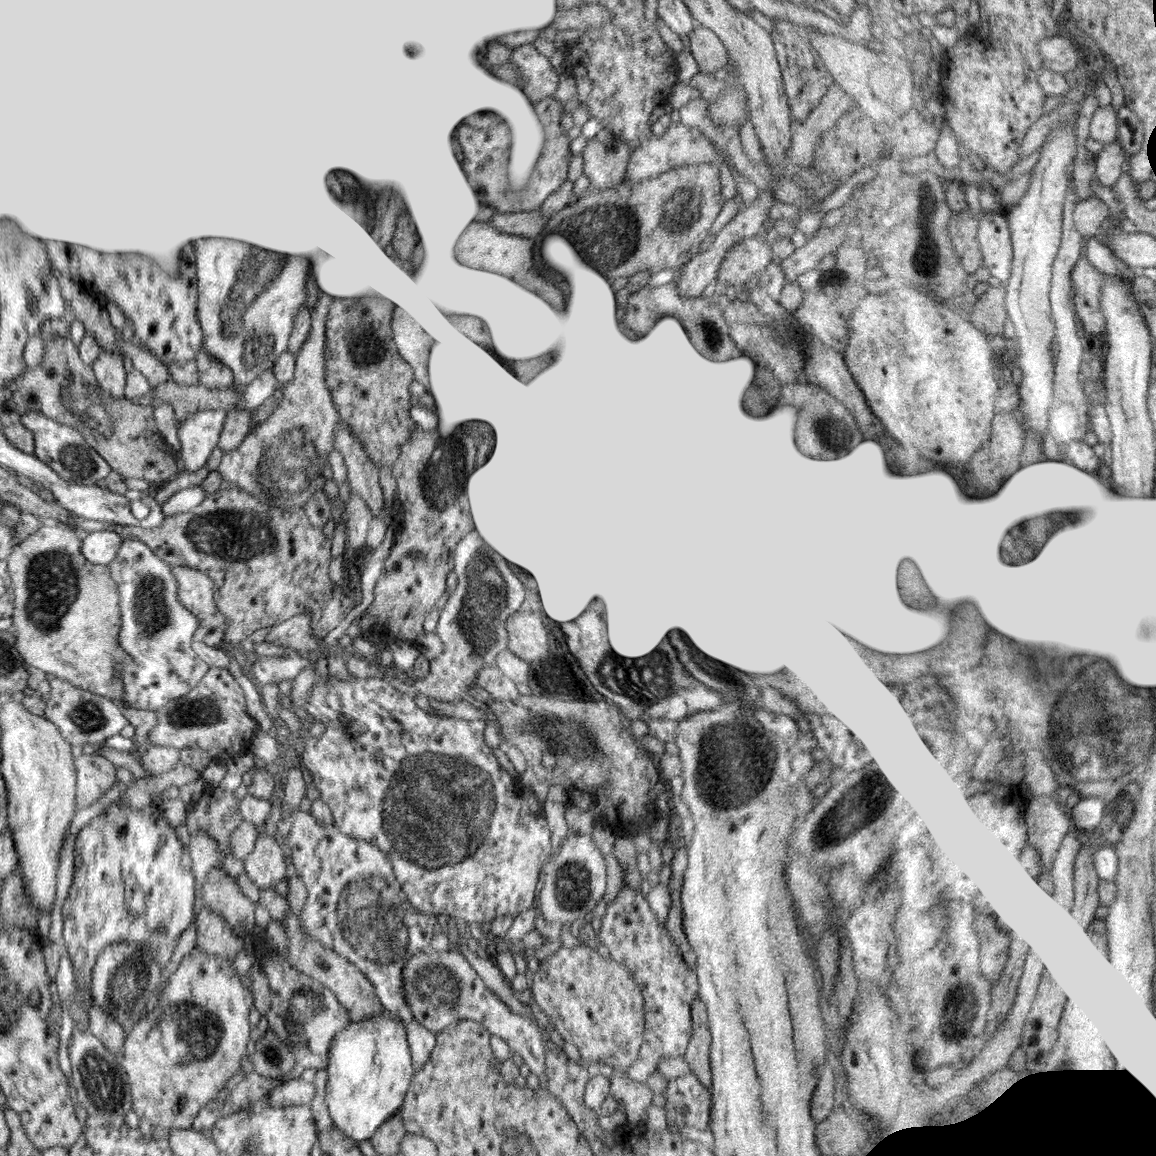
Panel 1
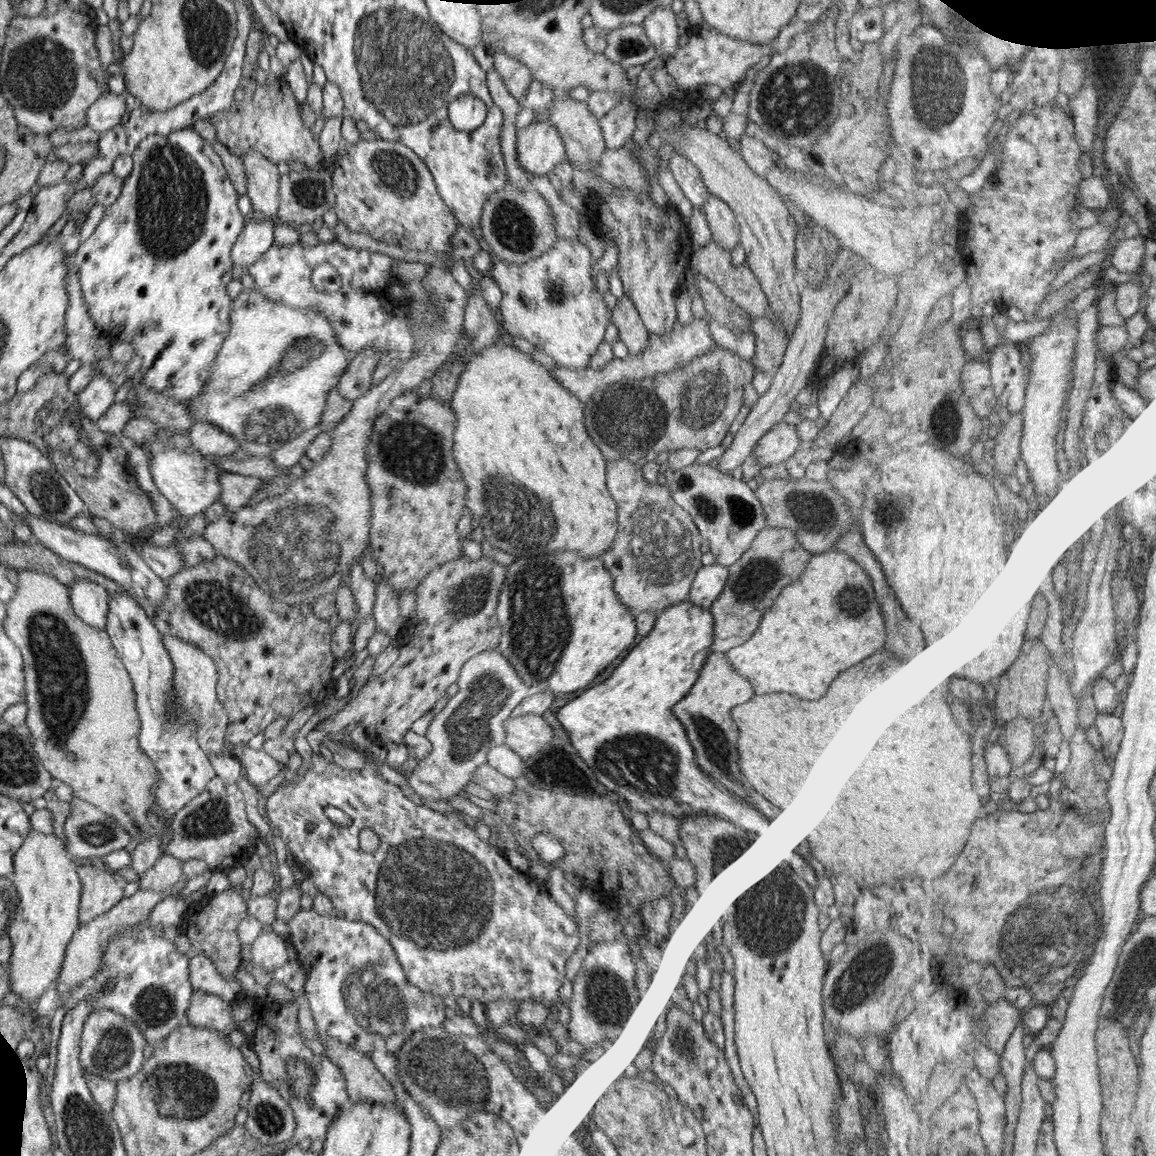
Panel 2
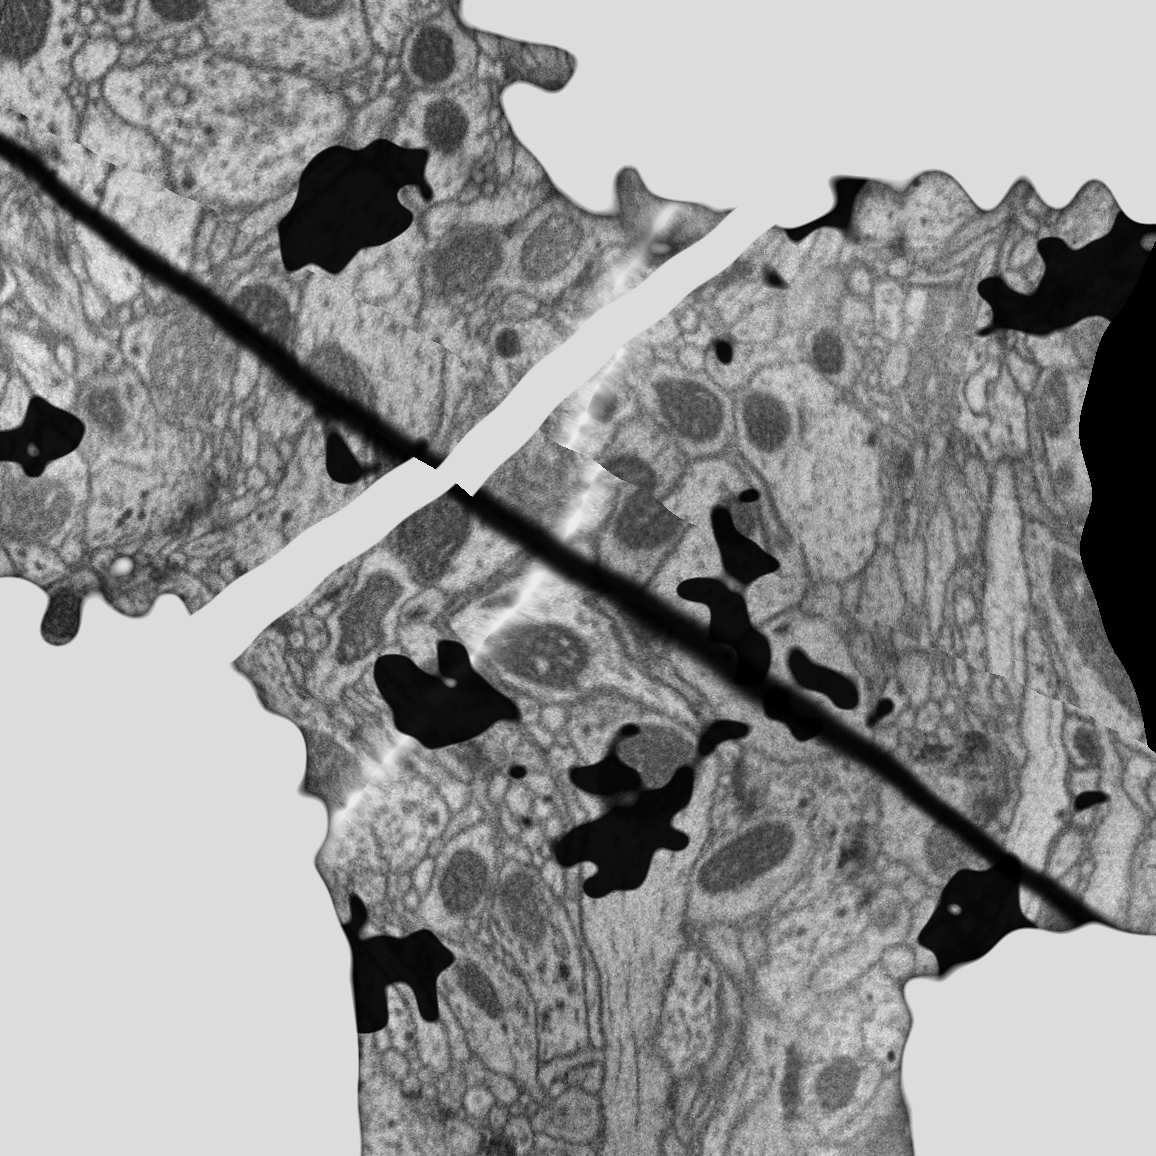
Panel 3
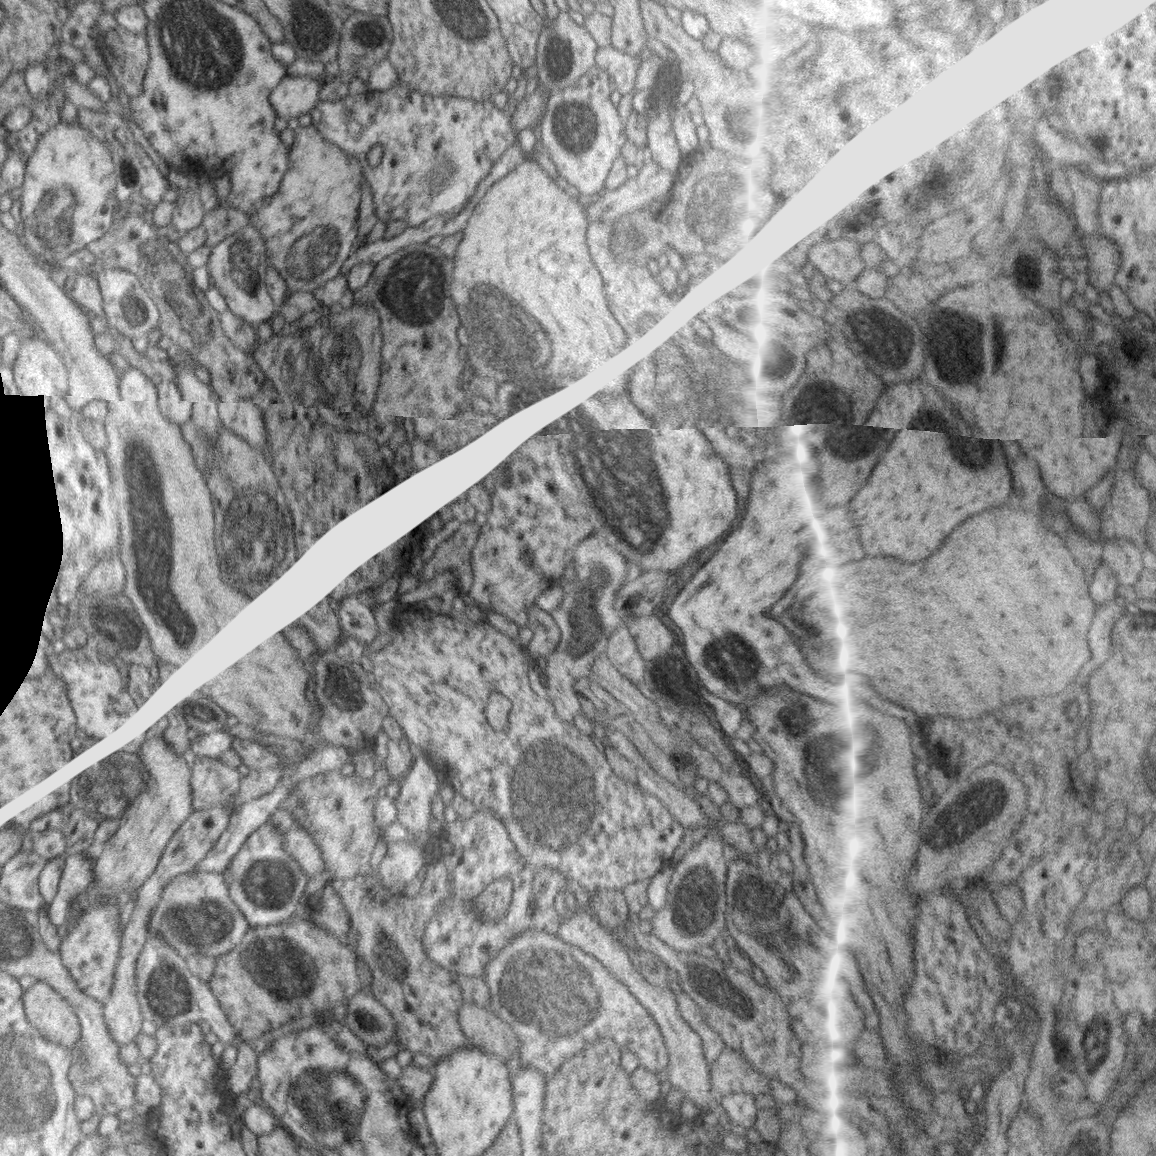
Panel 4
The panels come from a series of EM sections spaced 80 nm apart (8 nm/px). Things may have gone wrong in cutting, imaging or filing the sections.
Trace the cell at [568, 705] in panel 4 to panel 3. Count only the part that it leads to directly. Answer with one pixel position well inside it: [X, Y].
[366, 621]

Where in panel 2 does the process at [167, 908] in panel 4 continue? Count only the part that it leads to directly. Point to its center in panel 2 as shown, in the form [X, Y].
[111, 1047]

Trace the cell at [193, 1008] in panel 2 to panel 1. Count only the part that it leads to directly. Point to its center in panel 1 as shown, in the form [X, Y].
[211, 933]

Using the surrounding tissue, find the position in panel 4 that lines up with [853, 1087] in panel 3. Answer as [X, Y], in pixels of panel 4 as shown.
[1112, 1039]

